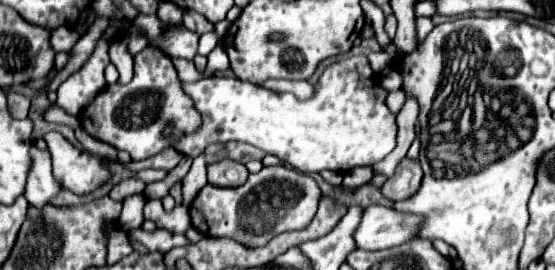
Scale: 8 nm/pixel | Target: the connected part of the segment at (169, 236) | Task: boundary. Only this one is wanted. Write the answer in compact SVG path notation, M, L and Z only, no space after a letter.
M139 227L139 229L129 231L129 237L141 241L149 251L157 251L157 253L167 253L167 251L171 251L173 247L187 247L187 245L191 245L187 237L183 237L183 235L173 235L173 233L167 233L167 231L163 231L163 229L157 229L157 231L153 231L153 233L147 233L147 231L143 231L143 229Z

